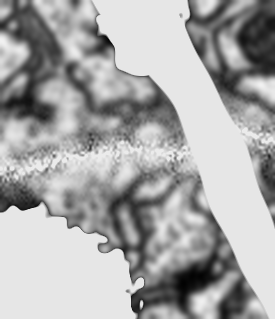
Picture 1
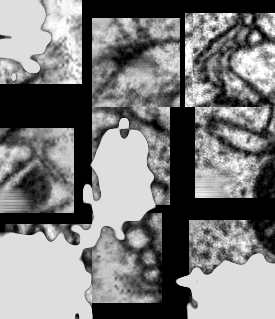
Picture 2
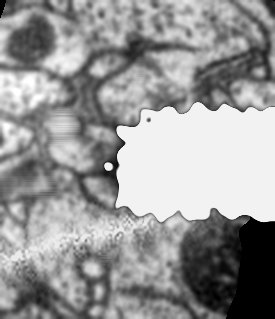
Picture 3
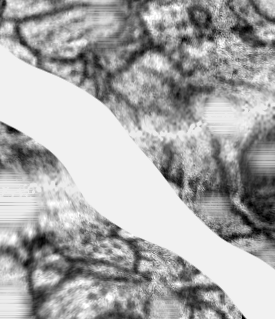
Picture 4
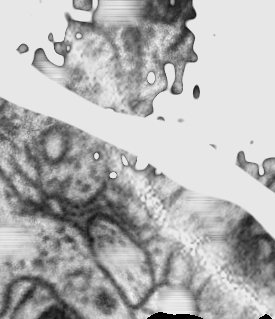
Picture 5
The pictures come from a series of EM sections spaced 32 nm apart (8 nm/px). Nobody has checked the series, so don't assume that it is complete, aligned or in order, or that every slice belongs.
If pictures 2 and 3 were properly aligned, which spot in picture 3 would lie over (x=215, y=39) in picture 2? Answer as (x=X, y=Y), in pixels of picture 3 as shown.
(x=220, y=63)

